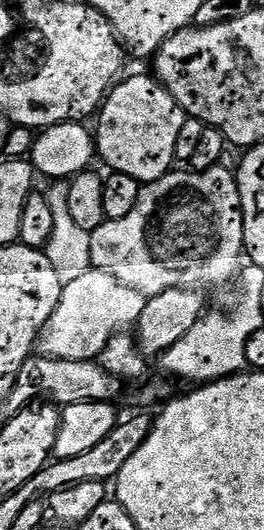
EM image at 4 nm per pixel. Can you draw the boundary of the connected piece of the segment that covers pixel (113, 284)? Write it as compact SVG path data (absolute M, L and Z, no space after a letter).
M92 267L80 279L72 279L72 283L62 286L60 303L52 311L52 319L42 328L37 352L56 359L93 361L104 351L108 339L137 326L147 300L143 293L128 287L108 271Z

